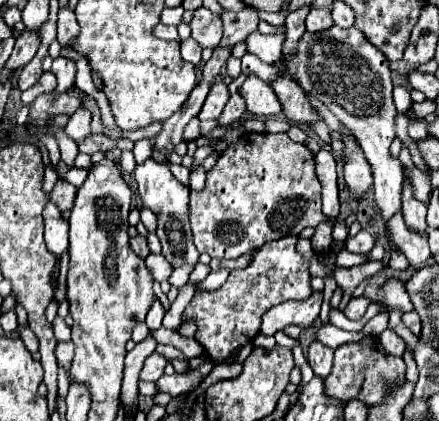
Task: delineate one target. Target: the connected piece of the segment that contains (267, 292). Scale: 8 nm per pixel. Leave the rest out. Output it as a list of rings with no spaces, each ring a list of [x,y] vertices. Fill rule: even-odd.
[[[287,235],[285,239],[265,243],[251,257],[251,263],[245,269],[233,269],[229,279],[213,293],[201,293],[195,297],[195,303],[183,313],[185,319],[197,321],[195,339],[203,345],[211,361],[219,363],[233,355],[243,343],[249,343],[261,325],[261,317],[267,309],[289,301],[289,299],[307,299],[311,295],[311,275],[307,261],[295,251],[297,237]]]

